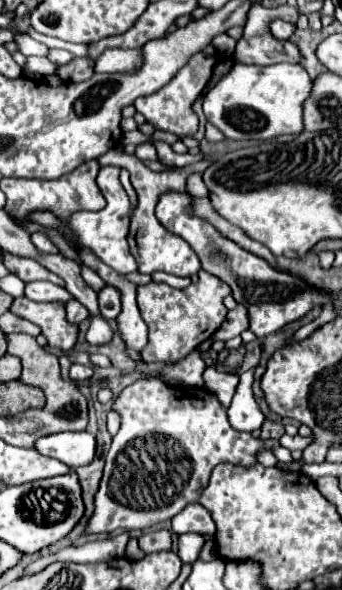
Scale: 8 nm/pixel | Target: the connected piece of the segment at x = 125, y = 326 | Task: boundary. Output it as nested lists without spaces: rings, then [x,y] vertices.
[[[81,250],[79,252],[81,260],[91,266],[107,284],[115,286],[121,290],[121,300],[123,300],[123,310],[121,314],[117,316],[117,334],[119,338],[123,340],[123,346],[127,350],[137,350],[141,352],[147,344],[147,324],[143,322],[141,314],[139,314],[139,308],[137,308],[137,302],[135,302],[135,284],[127,282],[121,274],[109,270],[109,266],[105,266],[103,262],[99,262],[97,258],[93,258],[91,252],[87,250]]]

